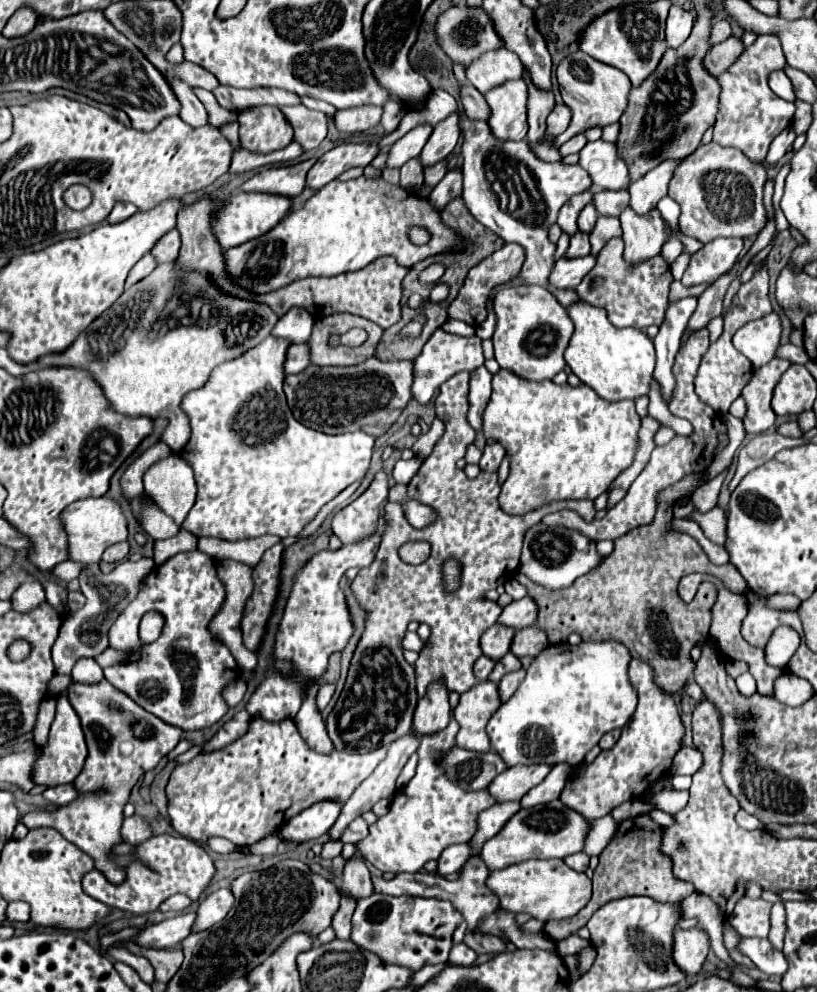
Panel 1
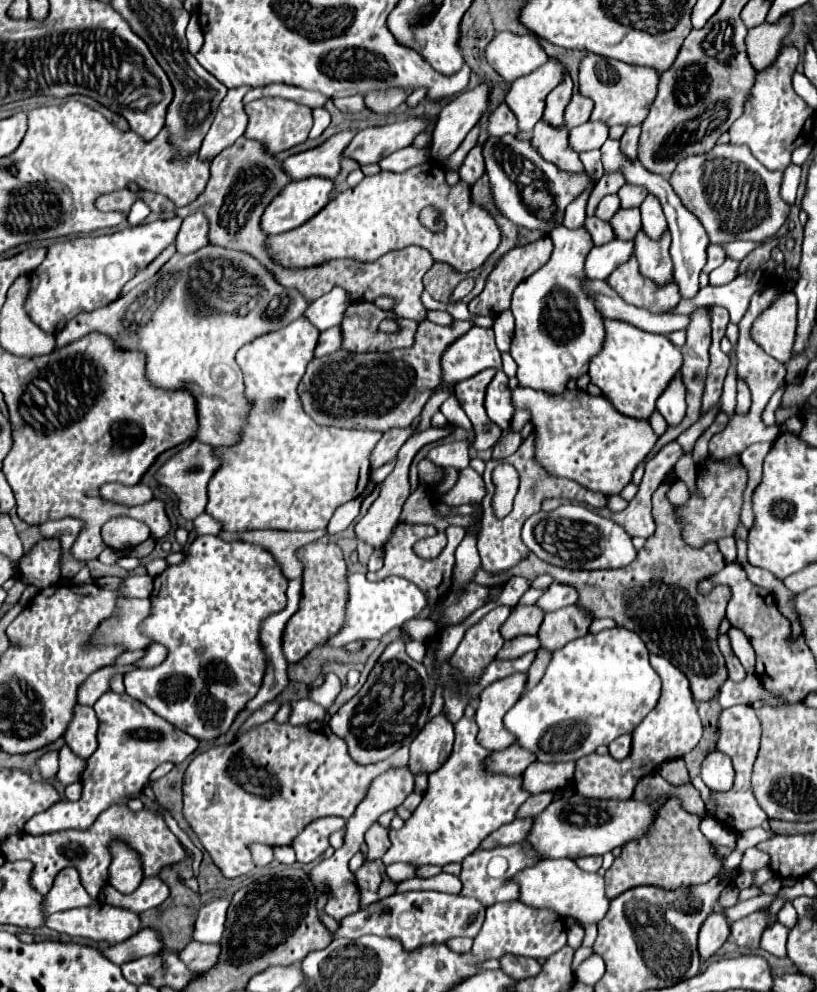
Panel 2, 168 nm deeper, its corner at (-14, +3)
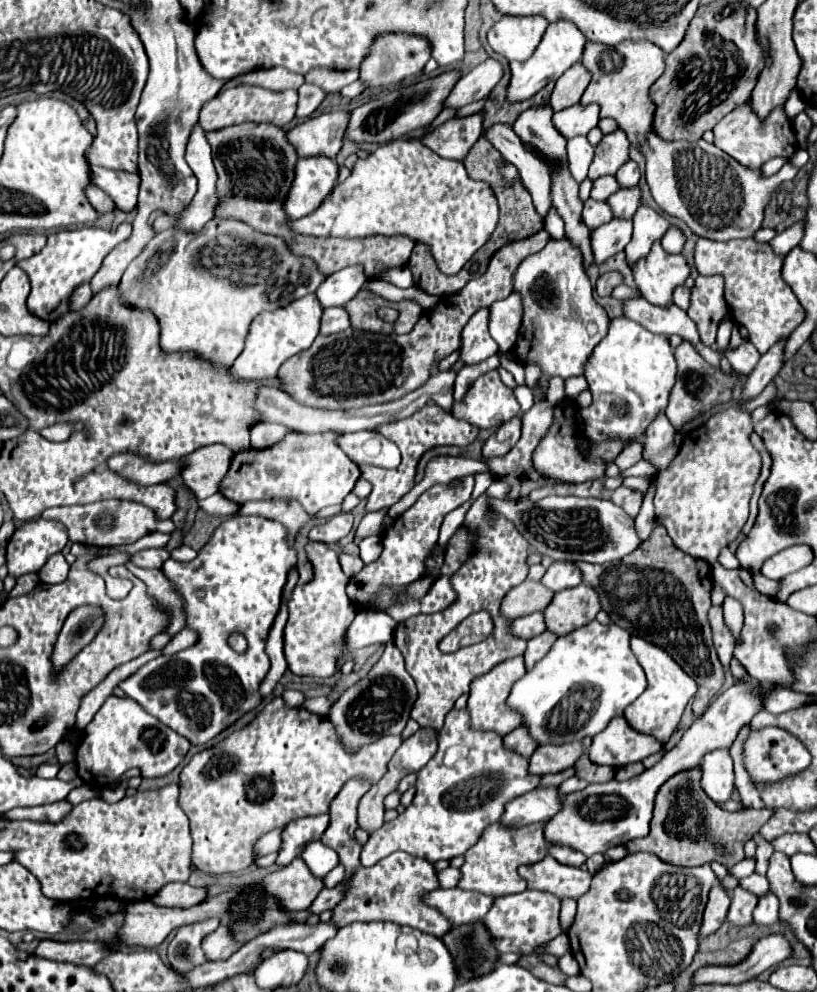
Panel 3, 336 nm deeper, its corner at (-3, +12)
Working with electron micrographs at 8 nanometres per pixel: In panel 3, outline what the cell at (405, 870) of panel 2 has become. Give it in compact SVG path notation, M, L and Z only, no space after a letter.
M393 852L385 860L377 862L373 868L359 868L345 884L343 900L333 908L331 924L335 928L343 928L353 922L371 922L371 920L387 920L397 924L407 924L425 934L433 934L441 938L449 932L449 920L433 906L423 902L423 894L431 890L439 890L437 870L433 862L421 860L415 856L407 856L405 852Z

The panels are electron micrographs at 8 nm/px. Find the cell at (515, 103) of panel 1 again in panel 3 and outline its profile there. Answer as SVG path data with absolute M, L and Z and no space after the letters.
M559 20L559 22L549 24L549 28L547 28L541 44L533 52L533 56L523 62L511 62L511 82L509 82L509 90L507 90L509 102L527 100L533 94L537 94L543 86L547 86L547 82L557 80L557 76L561 76L567 68L571 68L573 64L577 64L581 60L585 44L587 44L585 34L573 22Z

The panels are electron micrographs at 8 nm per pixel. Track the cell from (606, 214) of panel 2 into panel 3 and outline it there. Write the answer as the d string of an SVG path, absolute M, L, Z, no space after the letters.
M601 176L597 182L593 182L591 198L595 198L595 200L607 200L617 190L619 190L619 184L617 184L615 176Z

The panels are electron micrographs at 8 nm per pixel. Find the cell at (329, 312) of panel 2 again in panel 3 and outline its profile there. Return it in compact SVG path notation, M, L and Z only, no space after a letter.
M349 266L335 274L331 274L317 290L317 298L323 308L329 306L345 306L367 282L363 274L363 266Z

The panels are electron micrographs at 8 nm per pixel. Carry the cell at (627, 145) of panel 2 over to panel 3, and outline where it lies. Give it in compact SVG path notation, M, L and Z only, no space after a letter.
M615 130L613 134L607 134L601 138L601 142L595 146L595 158L589 168L589 178L597 180L605 174L615 174L625 162L629 160L629 142L625 132Z

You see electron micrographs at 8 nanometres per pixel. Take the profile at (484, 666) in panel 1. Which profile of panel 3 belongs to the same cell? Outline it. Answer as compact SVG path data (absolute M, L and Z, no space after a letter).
M533 612L533 614L527 614L527 616L521 616L517 620L513 620L511 624L511 630L513 634L529 640L541 632L545 632L545 618L543 618L543 612Z

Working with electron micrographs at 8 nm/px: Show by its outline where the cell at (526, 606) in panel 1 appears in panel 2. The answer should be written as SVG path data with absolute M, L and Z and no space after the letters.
M552 583L544 595L536 601L536 607L542 613L550 613L550 611L558 611L562 607L574 605L576 603L576 589L572 589L570 585L560 585L560 583Z

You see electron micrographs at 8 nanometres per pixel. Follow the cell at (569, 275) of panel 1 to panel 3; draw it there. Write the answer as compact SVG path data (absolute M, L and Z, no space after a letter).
M613 218L611 222L593 230L591 232L591 248L593 248L595 264L601 264L607 258L611 258L613 254L621 252L627 246L627 242L631 240L631 228L633 228L631 220Z

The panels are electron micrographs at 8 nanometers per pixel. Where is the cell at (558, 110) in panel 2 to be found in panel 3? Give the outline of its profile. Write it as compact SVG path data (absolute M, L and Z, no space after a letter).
M533 106L517 118L513 132L531 152L535 152L547 164L555 166L559 162L567 162L567 140L557 132L551 116L553 110L549 106Z

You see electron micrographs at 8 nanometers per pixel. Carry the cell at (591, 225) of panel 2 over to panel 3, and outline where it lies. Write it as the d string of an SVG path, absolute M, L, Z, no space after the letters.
M589 198L589 200L585 202L583 220L585 220L585 224L587 224L591 230L599 228L601 224L609 222L611 218L613 218L613 212L611 212L611 206L609 206L607 202L597 202L597 200L593 200L593 198Z

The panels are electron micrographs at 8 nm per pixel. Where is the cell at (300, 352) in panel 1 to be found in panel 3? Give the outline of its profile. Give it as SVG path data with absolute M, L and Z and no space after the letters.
M325 308L323 310L323 318L321 318L321 334L333 334L333 332L341 332L345 328L349 328L349 314L345 308Z

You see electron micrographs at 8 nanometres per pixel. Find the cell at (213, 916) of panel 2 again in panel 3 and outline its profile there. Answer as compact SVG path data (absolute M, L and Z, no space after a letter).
M205 920L201 924L191 924L189 928L179 928L175 938L167 948L167 962L177 974L187 974L193 968L207 962L207 956L201 948L201 942L207 934L211 934L221 922Z

